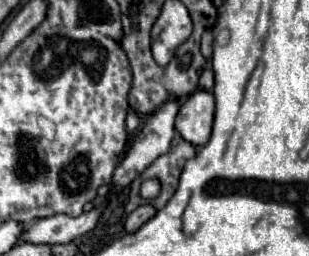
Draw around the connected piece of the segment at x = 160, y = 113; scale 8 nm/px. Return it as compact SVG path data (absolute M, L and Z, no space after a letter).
M169 99L155 111L155 115L151 115L143 123L127 157L119 163L119 167L113 173L113 183L117 187L129 185L147 165L151 165L153 159L169 151L175 133L173 123L177 113L179 113L179 101Z

